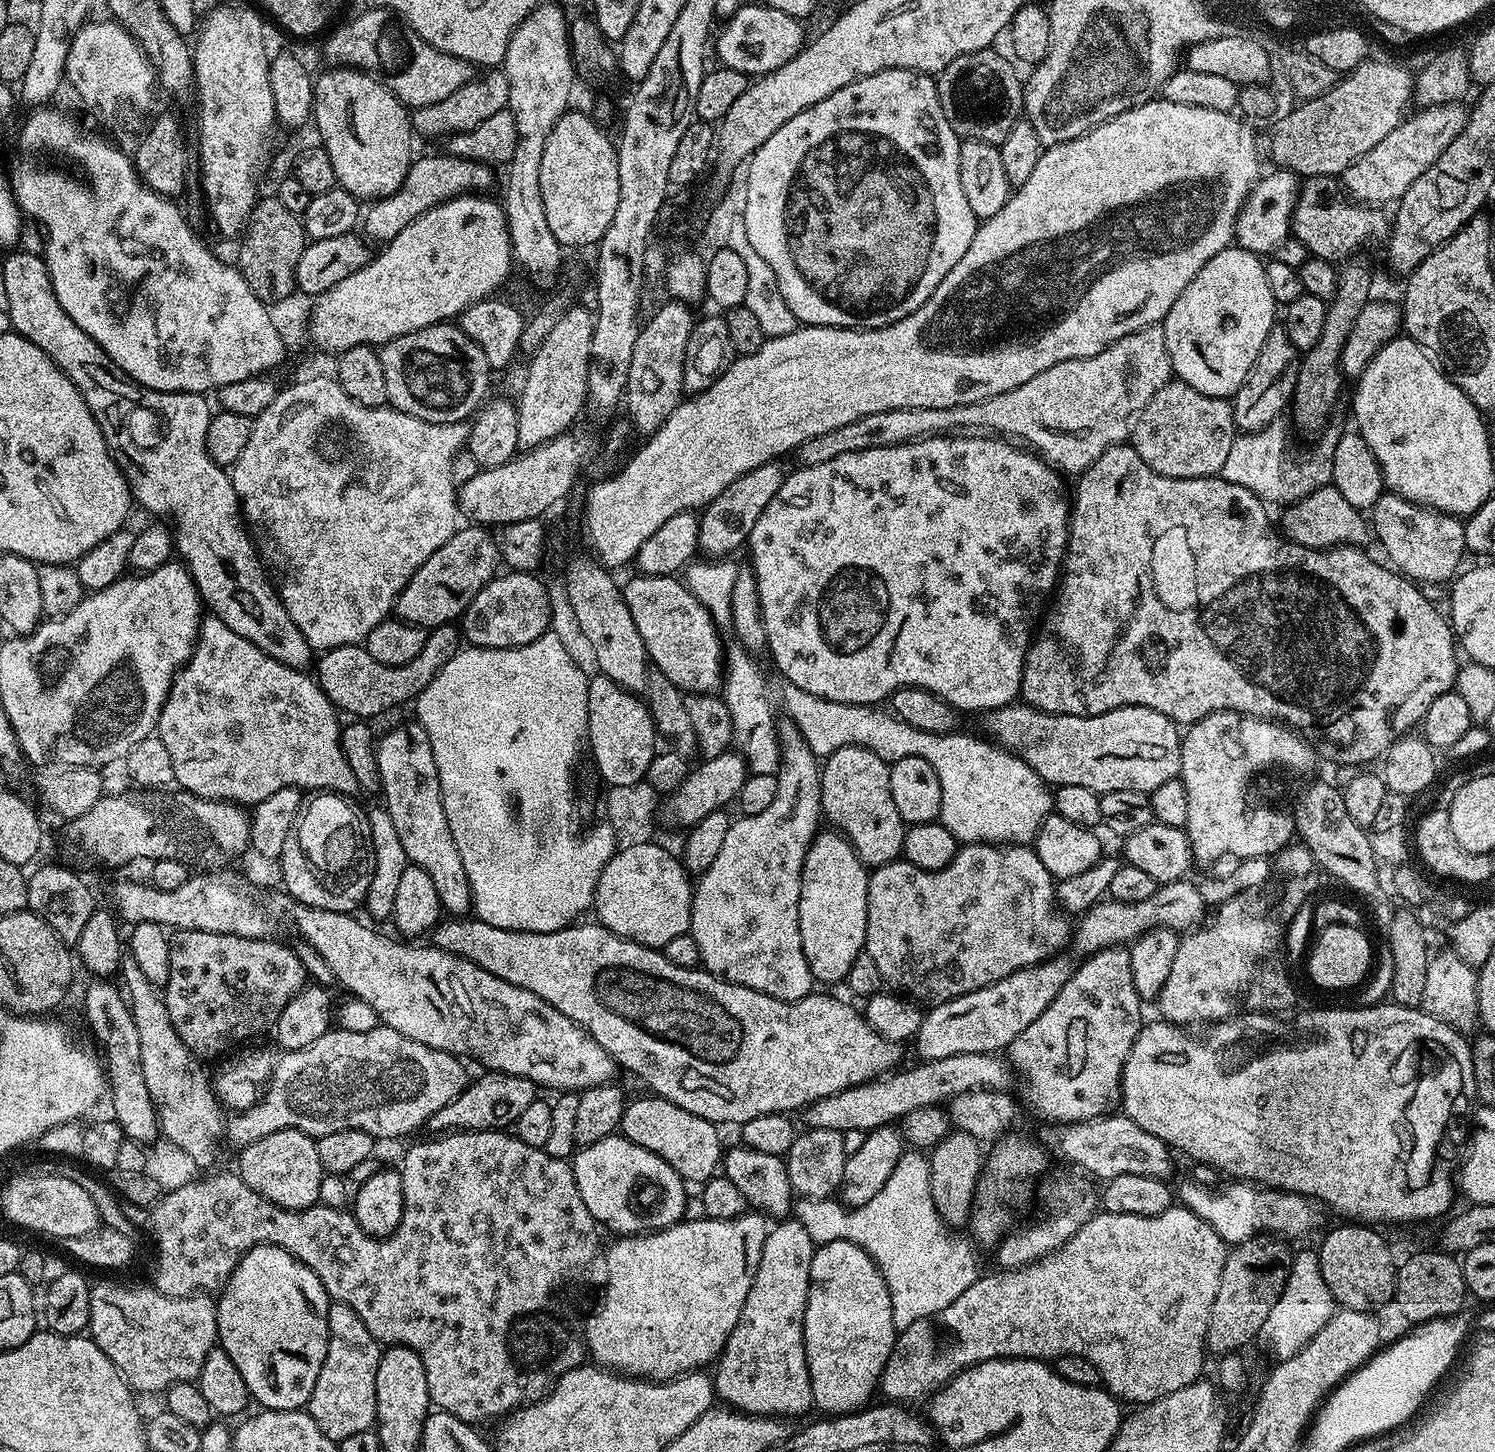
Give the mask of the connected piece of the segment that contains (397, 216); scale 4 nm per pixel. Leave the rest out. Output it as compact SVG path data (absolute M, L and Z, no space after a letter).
M441 154L441 156L420 156L413 159L408 167L406 178L394 194L384 196L381 200L373 200L367 205L362 216L362 232L369 241L387 242L393 240L414 218L426 214L443 200L453 200L455 196L468 193L484 194L492 184L493 169L477 160L467 160L457 156Z

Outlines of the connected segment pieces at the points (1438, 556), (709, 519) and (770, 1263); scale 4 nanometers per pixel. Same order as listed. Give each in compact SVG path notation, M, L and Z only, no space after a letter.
M1385 491L1370 509L1370 527L1375 543L1380 543L1388 555L1387 563L1421 586L1447 585L1461 571L1460 563L1466 557L1466 534L1461 517L1412 504L1395 492Z
M779 459L767 460L762 466L742 474L718 498L714 498L703 509L699 517L700 541L699 551L708 558L724 558L735 548L743 549L748 542L748 536L754 530L754 522L766 510L766 506L778 494L786 475L786 468L783 468Z
M784 1218L773 1223L768 1230L768 1237L762 1246L762 1262L758 1262L758 1274L754 1274L754 1286L750 1286L750 1294L746 1294L746 1306L742 1306L742 1314L738 1314L738 1322L726 1342L726 1346L720 1351L715 1361L714 1369L714 1392L720 1396L725 1405L735 1408L737 1412L748 1412L751 1416L774 1416L777 1418L789 1418L788 1416L800 1416L807 1408L813 1407L812 1391L810 1390L810 1374L806 1362L806 1346L804 1345L804 1315L806 1314L806 1302L808 1301L808 1287L810 1286L810 1262L814 1251L812 1236L808 1228L800 1220Z

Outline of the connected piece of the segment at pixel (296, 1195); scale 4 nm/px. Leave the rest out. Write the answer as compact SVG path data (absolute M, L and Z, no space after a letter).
M287 1128L266 1134L266 1138L258 1138L258 1142L250 1142L239 1149L238 1155L238 1174L242 1182L246 1182L254 1194L262 1194L262 1198L274 1202L274 1206L301 1212L318 1203L322 1178L326 1173L322 1162L318 1162L316 1140L302 1130Z

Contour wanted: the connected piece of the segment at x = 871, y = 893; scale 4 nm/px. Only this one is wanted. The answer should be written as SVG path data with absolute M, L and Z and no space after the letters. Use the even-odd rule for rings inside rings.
M965 844L957 847L956 856L942 870L922 870L914 866L906 859L891 860L881 868L871 869L868 878L868 909L866 910L866 938L864 939L864 951L874 958L874 966L878 966L878 974L885 985L893 984L893 989L907 994L913 1001L923 1002L925 1005L935 1006L944 1004L948 1000L958 998L962 994L970 994L979 988L990 986L1010 974L1014 974L1023 968L1033 968L1035 964L1042 963L1065 951L1064 947L1070 944L1069 917L1063 911L1058 910L1056 902L1057 881L1042 866L1035 847L1022 844L1006 844L997 846L994 844Z

